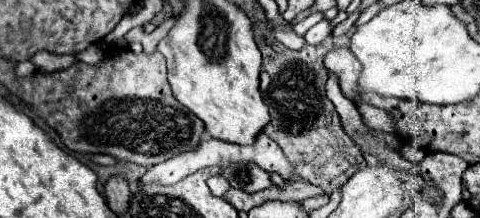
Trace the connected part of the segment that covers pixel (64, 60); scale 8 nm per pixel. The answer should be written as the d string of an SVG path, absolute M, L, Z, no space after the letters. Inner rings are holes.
M39 51L37 55L33 55L33 63L37 65L37 69L43 69L43 71L61 71L61 69L67 69L75 63L75 55L55 55L55 53L49 53L49 51Z

